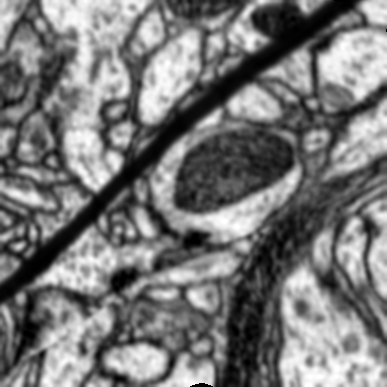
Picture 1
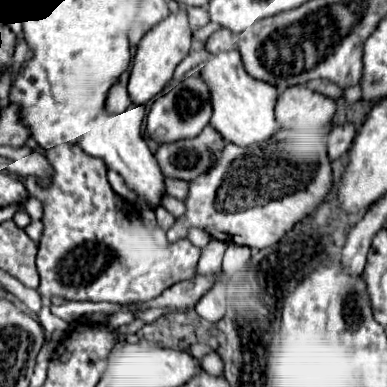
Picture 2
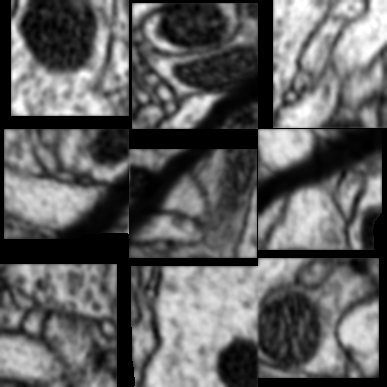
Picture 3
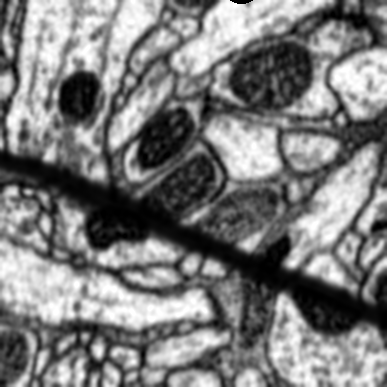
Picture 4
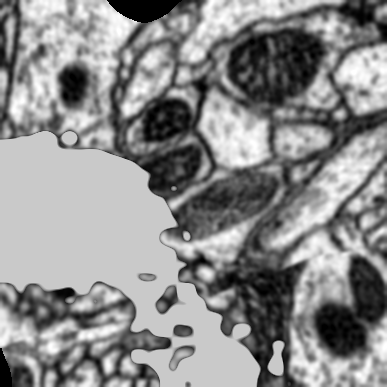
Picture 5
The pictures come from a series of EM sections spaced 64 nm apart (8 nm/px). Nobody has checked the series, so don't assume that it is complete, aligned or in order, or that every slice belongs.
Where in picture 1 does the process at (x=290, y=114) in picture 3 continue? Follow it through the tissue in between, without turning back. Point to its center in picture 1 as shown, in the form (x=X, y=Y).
(x=173, y=72)

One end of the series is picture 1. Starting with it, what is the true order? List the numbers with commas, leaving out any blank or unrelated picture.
1, 2, 5, 4, 3

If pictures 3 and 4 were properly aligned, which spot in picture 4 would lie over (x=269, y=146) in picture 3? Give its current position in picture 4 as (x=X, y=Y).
(x=240, y=164)

